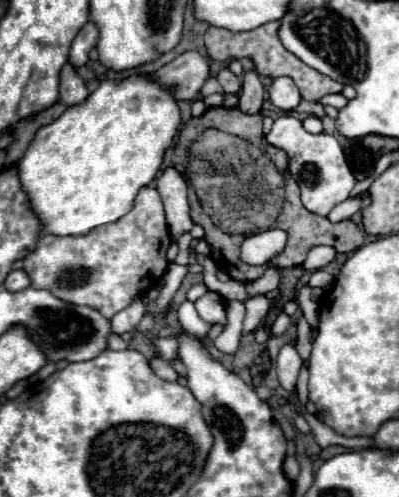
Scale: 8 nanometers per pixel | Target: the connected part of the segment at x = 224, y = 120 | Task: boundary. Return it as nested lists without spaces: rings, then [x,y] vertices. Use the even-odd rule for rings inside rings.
[[[217,106],[217,108],[207,108],[207,112],[199,118],[191,118],[185,124],[185,128],[203,128],[203,130],[217,128],[259,146],[259,142],[263,140],[263,136],[259,136],[259,118],[261,114],[245,116],[239,108]]]

